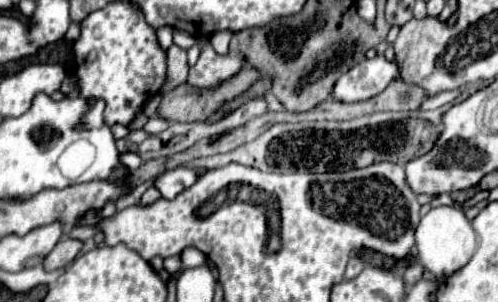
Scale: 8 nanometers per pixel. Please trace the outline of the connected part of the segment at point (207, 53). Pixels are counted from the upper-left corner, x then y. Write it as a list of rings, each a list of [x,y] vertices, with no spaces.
[[[212,45],[202,47],[200,59],[194,67],[190,67],[188,83],[198,89],[212,89],[220,83],[232,79],[232,75],[238,75],[238,71],[244,67],[244,59],[240,55],[218,55]]]

